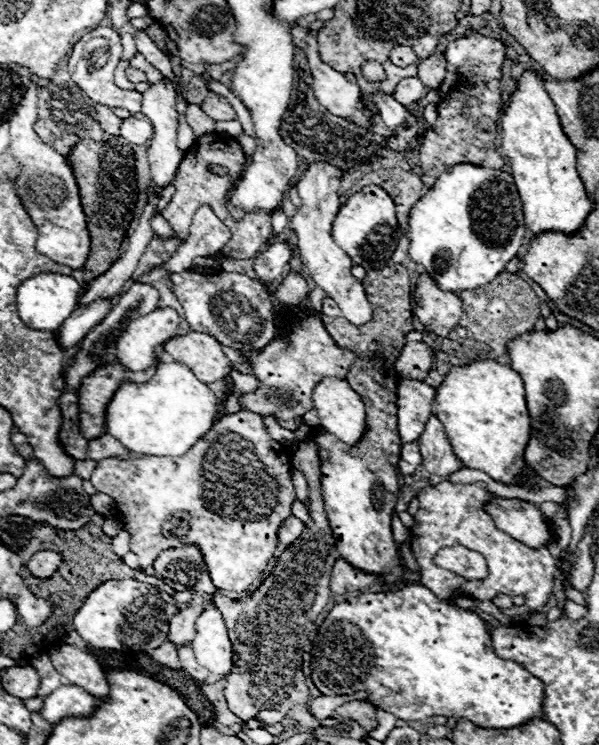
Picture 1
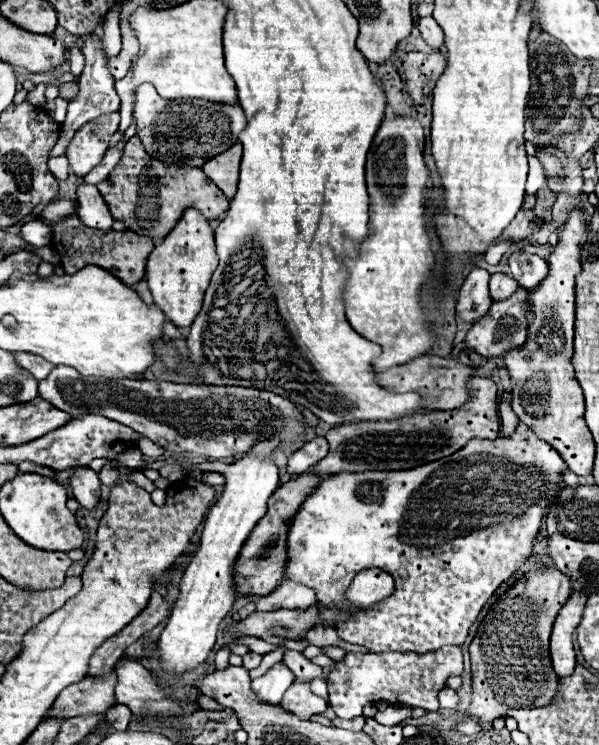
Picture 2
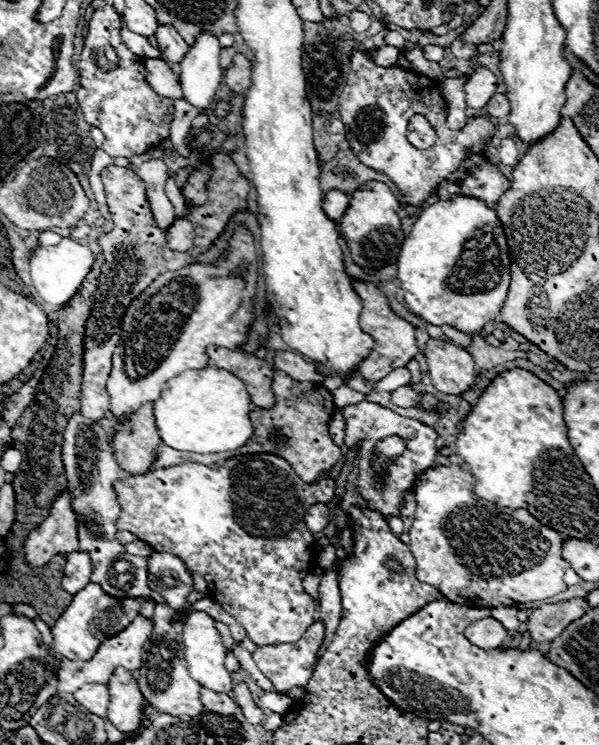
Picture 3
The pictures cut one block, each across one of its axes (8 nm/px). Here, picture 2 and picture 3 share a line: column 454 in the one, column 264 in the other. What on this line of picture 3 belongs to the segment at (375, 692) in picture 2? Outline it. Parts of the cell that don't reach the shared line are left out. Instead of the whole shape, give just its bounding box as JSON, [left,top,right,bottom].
[254,622,326,690]

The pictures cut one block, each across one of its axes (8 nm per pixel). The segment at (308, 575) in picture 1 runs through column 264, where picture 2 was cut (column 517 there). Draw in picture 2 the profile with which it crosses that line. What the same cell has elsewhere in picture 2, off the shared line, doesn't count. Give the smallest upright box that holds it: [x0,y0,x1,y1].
[466,566,572,724]

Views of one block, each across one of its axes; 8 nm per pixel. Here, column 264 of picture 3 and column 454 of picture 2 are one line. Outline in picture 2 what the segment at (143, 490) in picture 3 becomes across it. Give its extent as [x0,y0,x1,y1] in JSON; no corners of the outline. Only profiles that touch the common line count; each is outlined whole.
[286,424,566,654]

